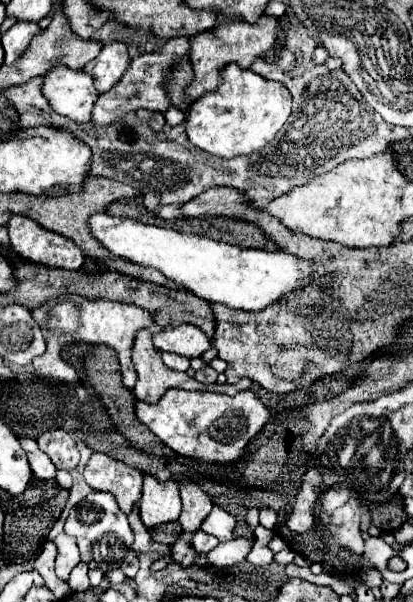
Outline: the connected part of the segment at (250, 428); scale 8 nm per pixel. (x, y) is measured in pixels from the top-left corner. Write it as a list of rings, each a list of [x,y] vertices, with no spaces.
[[[171,389],[157,405],[137,401],[135,413],[139,421],[149,427],[151,433],[157,435],[175,453],[225,467],[241,459],[249,441],[261,431],[261,427],[269,419],[269,409],[251,391],[229,397],[219,393]]]

